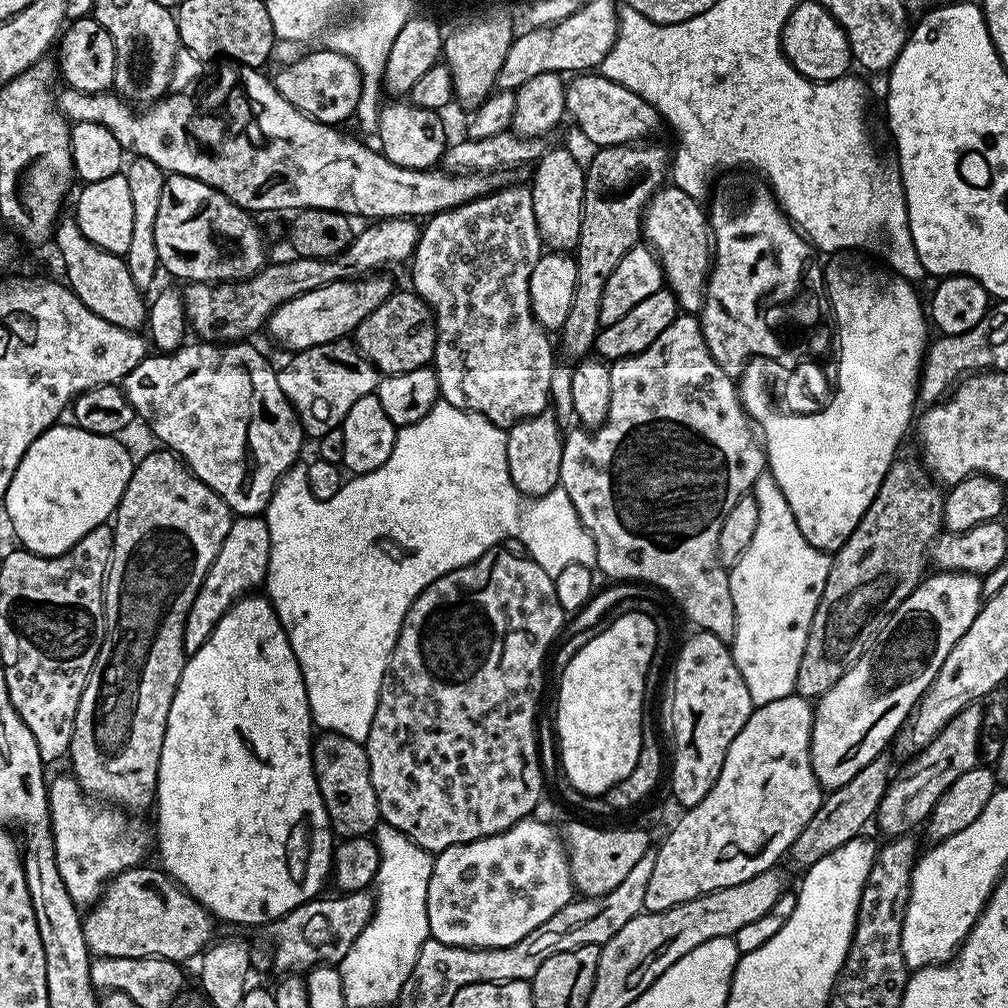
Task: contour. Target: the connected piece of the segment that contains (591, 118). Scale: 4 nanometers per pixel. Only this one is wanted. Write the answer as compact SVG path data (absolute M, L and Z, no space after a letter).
M576 74L566 84L567 115L572 116L576 128L596 148L609 148L619 144L644 142L656 127L661 127L662 117L650 102L646 102L634 90L626 90L618 82L599 74Z

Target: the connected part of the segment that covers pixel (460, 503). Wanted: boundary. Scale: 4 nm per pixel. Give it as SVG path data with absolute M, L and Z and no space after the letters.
M437 402L430 414L410 426L399 429L396 433L394 450L378 470L367 472L361 476L353 475L345 479L344 485L334 494L334 498L329 500L319 500L310 494L310 486L306 482L306 470L308 464L297 462L292 465L290 470L286 470L284 477L277 482L276 488L272 491L272 497L268 503L268 508L262 513L264 520L270 530L270 562L268 563L268 579L266 581L267 599L272 601L272 608L278 614L282 626L288 632L288 641L294 650L294 658L298 658L298 666L302 670L302 678L306 682L306 694L310 702L312 719L317 729L324 732L333 732L339 736L350 738L354 742L363 744L370 734L370 726L374 722L374 710L378 706L380 697L380 687L384 681L384 675L388 669L388 663L392 657L394 646L398 642L398 634L404 625L404 619L412 604L426 590L428 584L434 583L438 578L450 574L467 564L473 564L478 558L493 551L504 539L509 536L510 539L520 539L524 543L523 551L527 553L530 559L546 574L553 577L566 569L566 566L588 567L591 570L596 568L596 547L594 538L582 526L578 518L578 510L574 510L574 502L570 502L570 494L566 490L557 486L546 494L529 499L526 503L525 497L521 496L520 491L510 482L510 470L506 462L506 438L507 431L498 427L494 422L490 422L482 414L469 412L458 406L450 406L443 402Z

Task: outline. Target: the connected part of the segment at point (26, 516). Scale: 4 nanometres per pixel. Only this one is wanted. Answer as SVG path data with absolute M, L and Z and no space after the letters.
M57 422L47 428L22 454L14 478L2 497L4 512L12 523L12 532L20 539L19 547L39 556L61 556L70 551L90 530L108 524L115 517L122 494L132 477L134 456L128 453L123 439L102 434L90 434L90 430L77 428L75 423Z

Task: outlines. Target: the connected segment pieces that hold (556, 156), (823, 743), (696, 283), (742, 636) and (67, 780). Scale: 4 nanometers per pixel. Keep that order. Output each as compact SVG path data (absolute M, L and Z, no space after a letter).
M552 146L543 157L535 161L534 168L536 173L532 176L530 191L540 243L553 252L567 253L575 249L582 230L585 165L576 161L574 153Z
M942 572L936 576L925 575L919 586L905 598L894 610L894 614L882 626L872 645L826 690L824 696L815 701L812 714L812 737L810 738L810 758L814 766L814 774L821 788L831 790L846 786L862 766L866 766L875 756L881 755L884 748L896 736L896 731L905 727L924 692L934 682L938 670L942 670L942 662L954 650L954 646L970 630L970 622L982 607L981 577L970 572Z
M661 187L659 192L652 195L652 201L646 205L642 225L642 236L647 247L651 248L660 260L667 291L675 294L677 305L688 314L699 313L700 307L704 305L704 289L708 287L708 273L714 259L714 245L708 219L705 209L703 207L700 209L700 203L697 197L686 194L678 187Z
M771 472L758 474L750 494L756 499L758 530L754 530L746 554L728 572L736 615L736 633L730 647L752 703L759 706L795 693L798 665L806 650L814 610L826 586L830 556L802 538L794 510L790 510L790 502L778 490Z
M71 774L54 779L48 786L48 814L54 846L56 847L56 864L62 874L62 882L66 882L66 890L70 898L77 906L91 906L100 899L104 892L104 886L113 880L119 872L125 872L127 868L139 868L145 863L148 851L153 851L154 836L140 820L127 820L125 813L116 806L100 806L95 808L91 804L89 793L80 789L76 777Z

